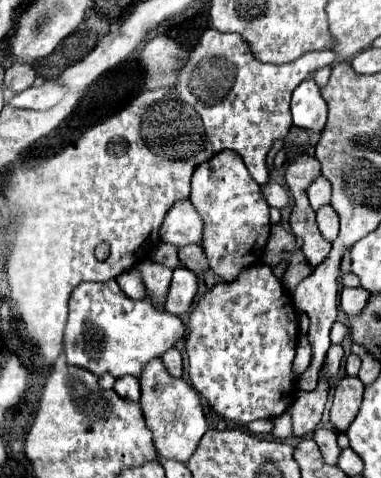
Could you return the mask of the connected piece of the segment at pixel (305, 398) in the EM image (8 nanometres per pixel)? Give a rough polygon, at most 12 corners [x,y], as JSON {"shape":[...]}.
{"shape":[[319,372],[315,392],[301,392],[287,410],[293,436],[317,428],[327,402],[329,382]]}

